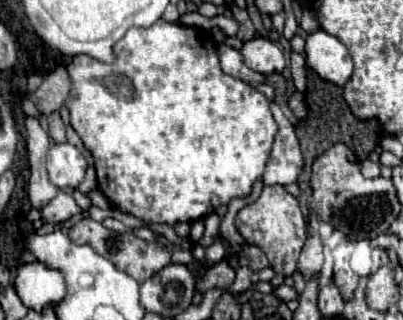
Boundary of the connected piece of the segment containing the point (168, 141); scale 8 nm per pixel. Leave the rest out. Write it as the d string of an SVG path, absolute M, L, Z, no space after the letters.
M158 20L148 28L138 26L130 28L126 36L114 44L114 56L116 58L112 64L104 64L86 54L80 54L74 56L72 62L68 64L68 72L72 78L72 90L66 98L66 106L70 110L70 124L94 158L98 188L104 192L104 196L108 196L122 212L130 212L132 216L142 218L148 224L170 224L170 226L174 226L176 222L200 220L212 214L216 208L226 206L230 200L248 196L252 192L252 184L264 176L266 162L270 160L270 150L278 134L278 126L274 122L274 116L270 114L270 102L264 98L264 94L256 90L256 86L222 72L218 62L218 50L212 36L200 28Z

